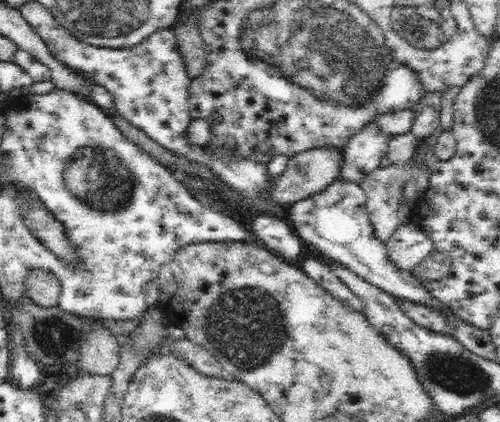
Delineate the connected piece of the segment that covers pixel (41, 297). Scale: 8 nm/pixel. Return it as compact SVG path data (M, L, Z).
M39 268L31 270L24 286L24 295L37 305L48 308L58 305L62 287L59 278L53 272Z

